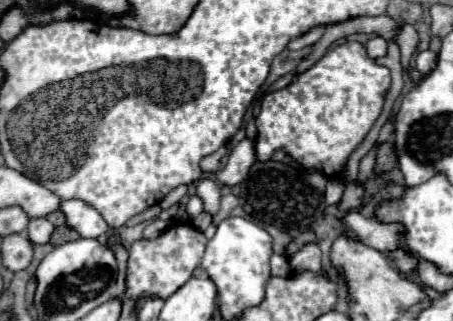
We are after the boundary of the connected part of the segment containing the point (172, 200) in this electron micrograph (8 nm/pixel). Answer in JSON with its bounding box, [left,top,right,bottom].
[159,189,187,209]

